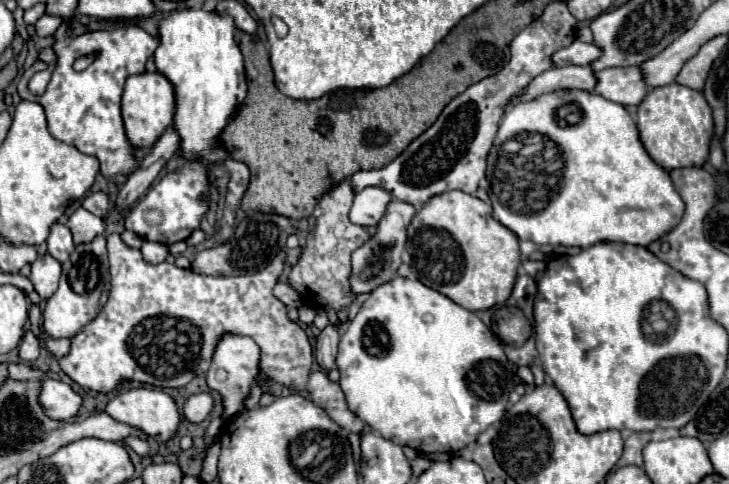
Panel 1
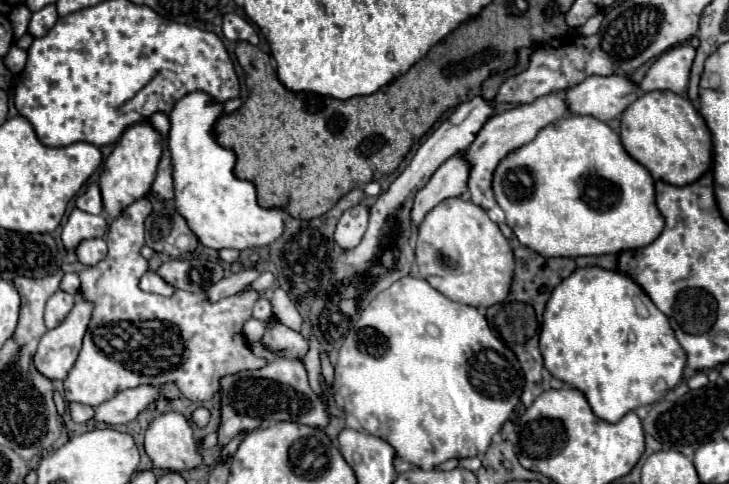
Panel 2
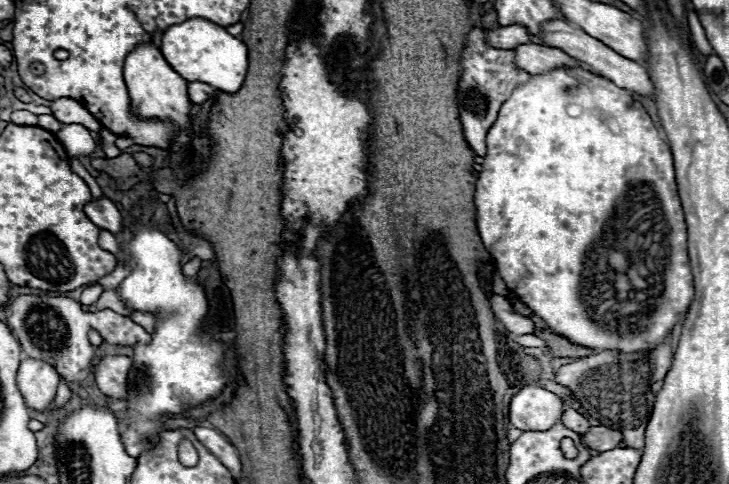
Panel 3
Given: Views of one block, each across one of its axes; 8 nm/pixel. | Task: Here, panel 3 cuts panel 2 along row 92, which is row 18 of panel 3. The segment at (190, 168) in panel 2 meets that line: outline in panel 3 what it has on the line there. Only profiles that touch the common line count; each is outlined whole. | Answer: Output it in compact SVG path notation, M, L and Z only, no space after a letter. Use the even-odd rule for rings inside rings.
M190 18L180 24L172 24L164 36L160 46L168 64L186 80L208 82L222 92L236 92L242 86L248 68L248 50L246 44L232 36L226 28L206 20L206 18Z

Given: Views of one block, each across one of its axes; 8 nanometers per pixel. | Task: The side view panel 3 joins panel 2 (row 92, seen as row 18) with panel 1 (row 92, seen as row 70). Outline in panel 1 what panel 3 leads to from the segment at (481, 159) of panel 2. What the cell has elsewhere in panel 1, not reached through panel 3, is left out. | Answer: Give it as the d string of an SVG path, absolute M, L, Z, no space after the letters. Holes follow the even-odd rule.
M640 66L606 68L596 76L600 78L600 82L596 84L594 92L622 106L640 104L648 92L648 84L644 82L644 72Z

